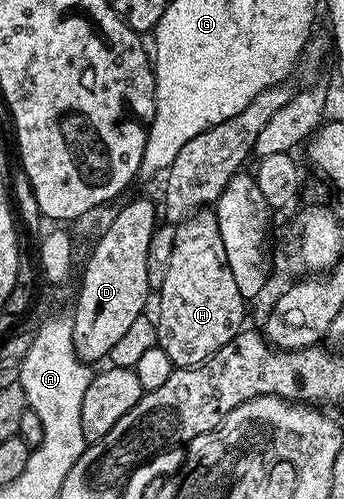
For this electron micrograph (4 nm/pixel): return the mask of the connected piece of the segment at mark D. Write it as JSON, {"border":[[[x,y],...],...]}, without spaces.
{"border":[[[130,200],[110,220],[110,225],[102,232],[102,237],[94,244],[90,257],[86,260],[86,269],[82,272],[82,289],[78,292],[78,301],[72,306],[72,342],[78,358],[85,362],[105,361],[112,346],[131,328],[136,318],[143,316],[145,299],[152,291],[148,282],[148,242],[160,220],[160,212],[154,209],[150,200]]]}

